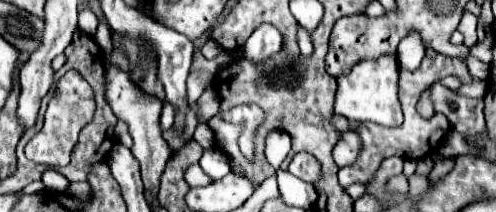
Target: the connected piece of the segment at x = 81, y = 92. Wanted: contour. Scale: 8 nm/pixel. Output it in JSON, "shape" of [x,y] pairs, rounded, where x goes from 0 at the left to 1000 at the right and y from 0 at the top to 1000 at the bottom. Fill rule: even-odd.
{"shape":[[[153,330],[133,340],[113,406],[113,453],[97,491],[93,519],[93,566],[85,613],[52,679],[52,736],[77,774],[93,783],[137,783],[137,745],[145,698],[153,689],[161,604],[171,590],[171,571],[183,571],[194,514],[190,443],[181,396],[153,349]]]}

